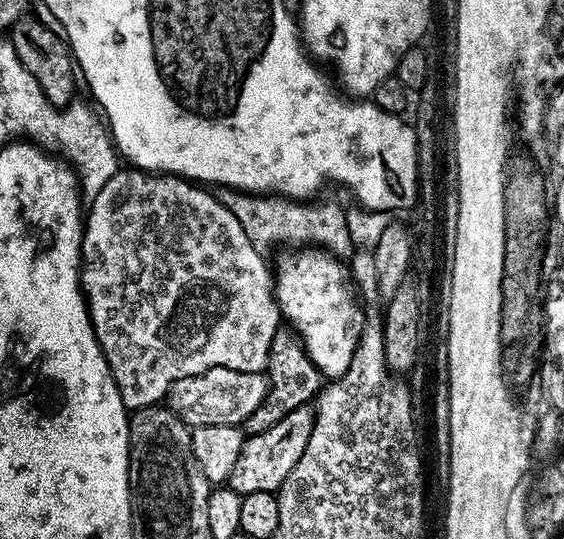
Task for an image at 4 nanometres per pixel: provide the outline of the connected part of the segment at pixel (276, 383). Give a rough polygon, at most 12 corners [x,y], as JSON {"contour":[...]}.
{"contour":[[295,329],[277,330],[268,394],[242,423],[274,428],[322,389],[322,370]]}

